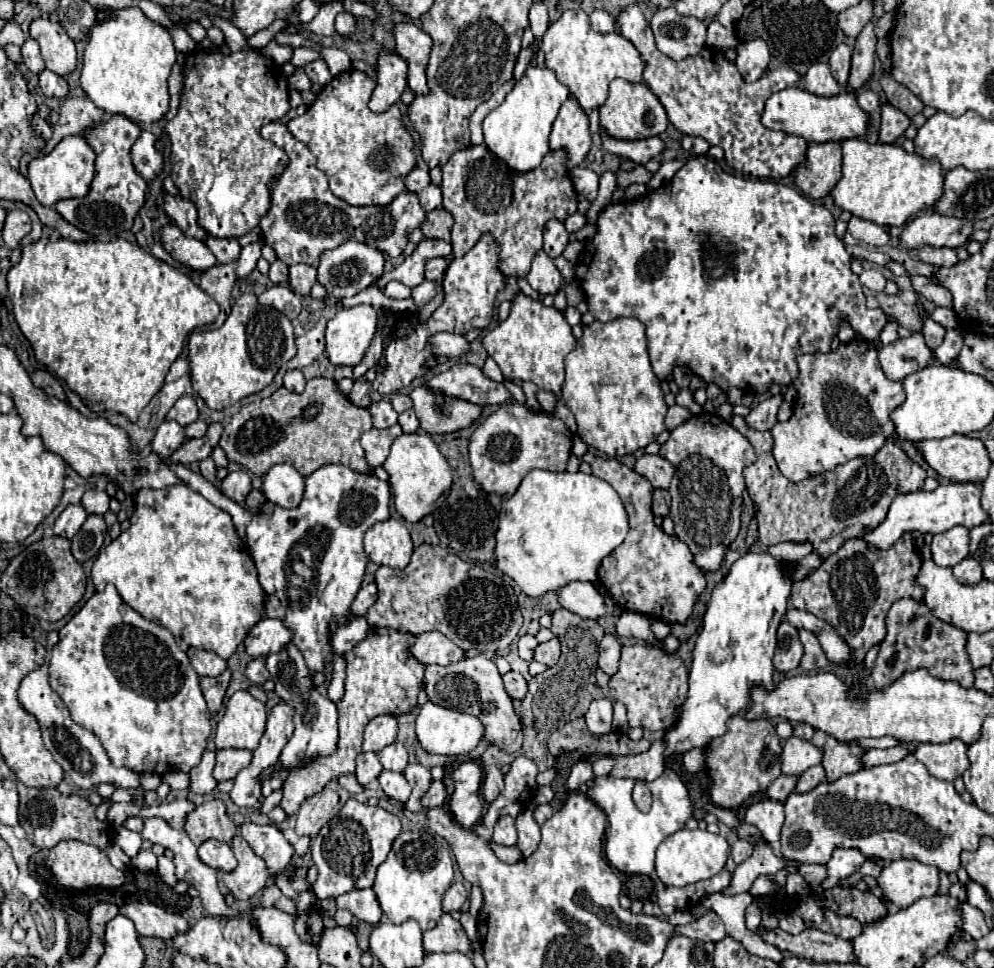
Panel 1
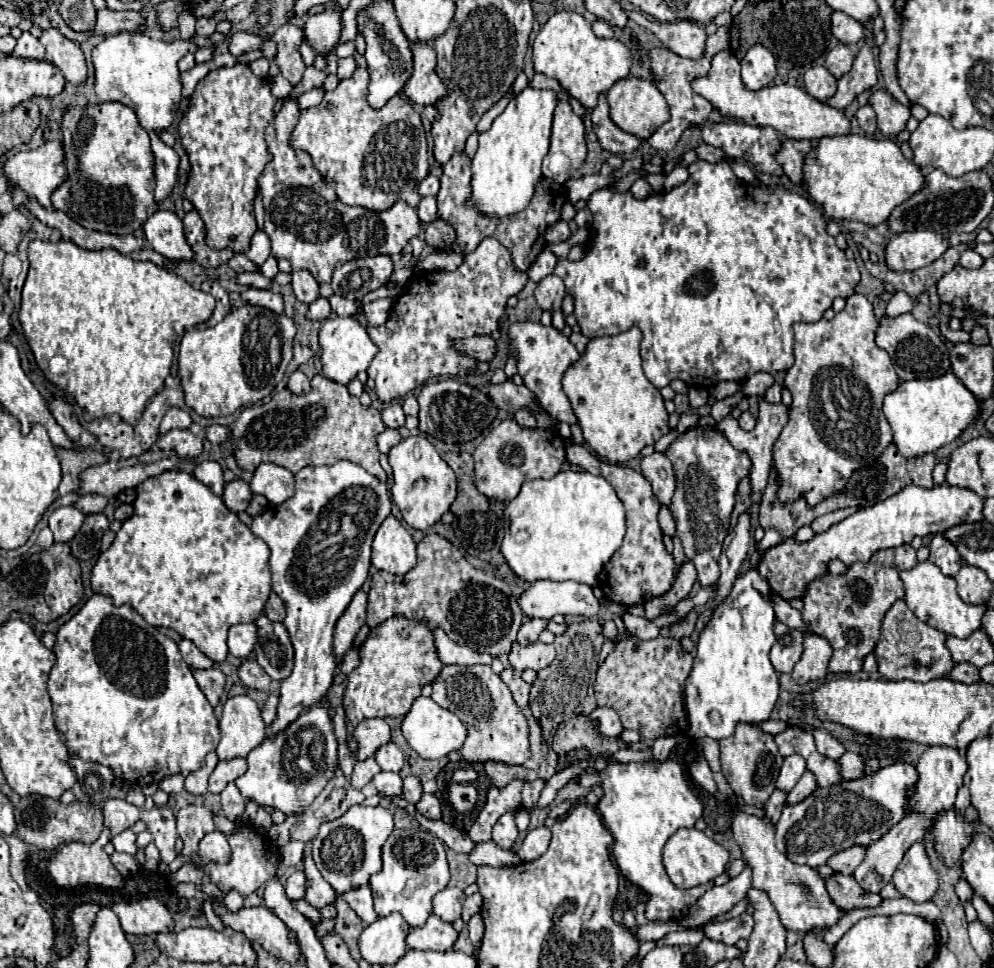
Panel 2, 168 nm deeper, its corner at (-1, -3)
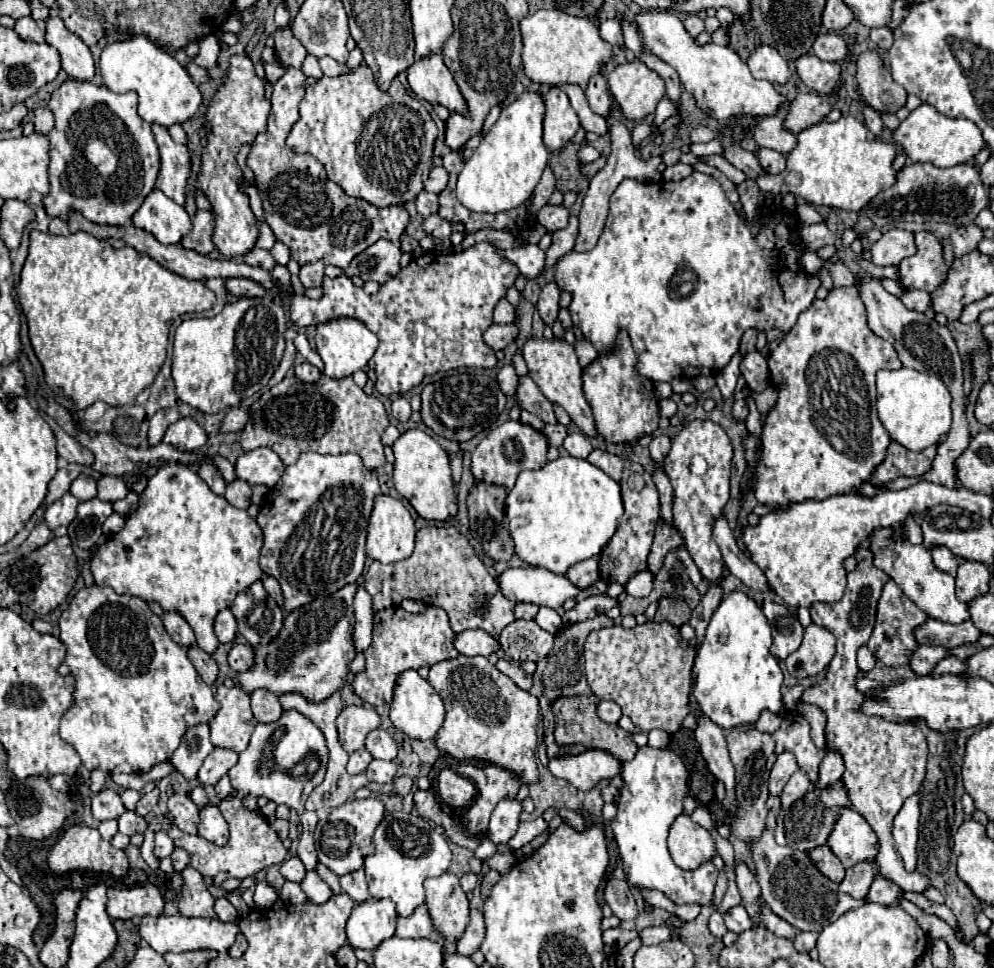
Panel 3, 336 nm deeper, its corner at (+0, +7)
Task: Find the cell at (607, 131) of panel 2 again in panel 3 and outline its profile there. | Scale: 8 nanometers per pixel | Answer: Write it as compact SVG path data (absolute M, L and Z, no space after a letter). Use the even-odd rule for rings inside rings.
M595 74L591 80L589 80L589 86L585 90L585 96L587 96L587 102L591 106L591 110L603 118L609 118L611 110L613 110L613 98L609 94L609 88L607 88L607 78L603 74Z

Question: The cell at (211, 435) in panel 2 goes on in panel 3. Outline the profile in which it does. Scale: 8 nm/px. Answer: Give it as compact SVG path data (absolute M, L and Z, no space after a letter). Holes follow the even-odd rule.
M243 406L231 408L231 410L225 414L223 422L221 422L221 432L223 432L223 434L239 432L239 430L245 426L247 420L249 420L249 412L247 412L247 408L243 408Z

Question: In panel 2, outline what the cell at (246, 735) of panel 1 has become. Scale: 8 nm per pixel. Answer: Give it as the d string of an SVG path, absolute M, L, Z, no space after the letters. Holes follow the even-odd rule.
M250 696L228 698L220 718L222 740L216 748L220 760L246 758L250 750L266 738L266 726L260 716L258 704Z

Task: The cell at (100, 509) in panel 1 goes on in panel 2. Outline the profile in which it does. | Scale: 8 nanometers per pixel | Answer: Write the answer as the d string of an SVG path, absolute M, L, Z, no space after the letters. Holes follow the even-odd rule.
M84 494L84 496L78 498L78 502L74 506L84 514L94 514L94 512L102 512L106 504L108 504L108 498L104 498L104 496Z

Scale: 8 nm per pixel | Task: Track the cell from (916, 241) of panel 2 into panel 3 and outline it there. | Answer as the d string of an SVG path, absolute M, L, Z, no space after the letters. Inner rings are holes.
M891 228L873 244L871 262L875 266L899 266L903 258L909 258L915 252L915 234L903 228Z

